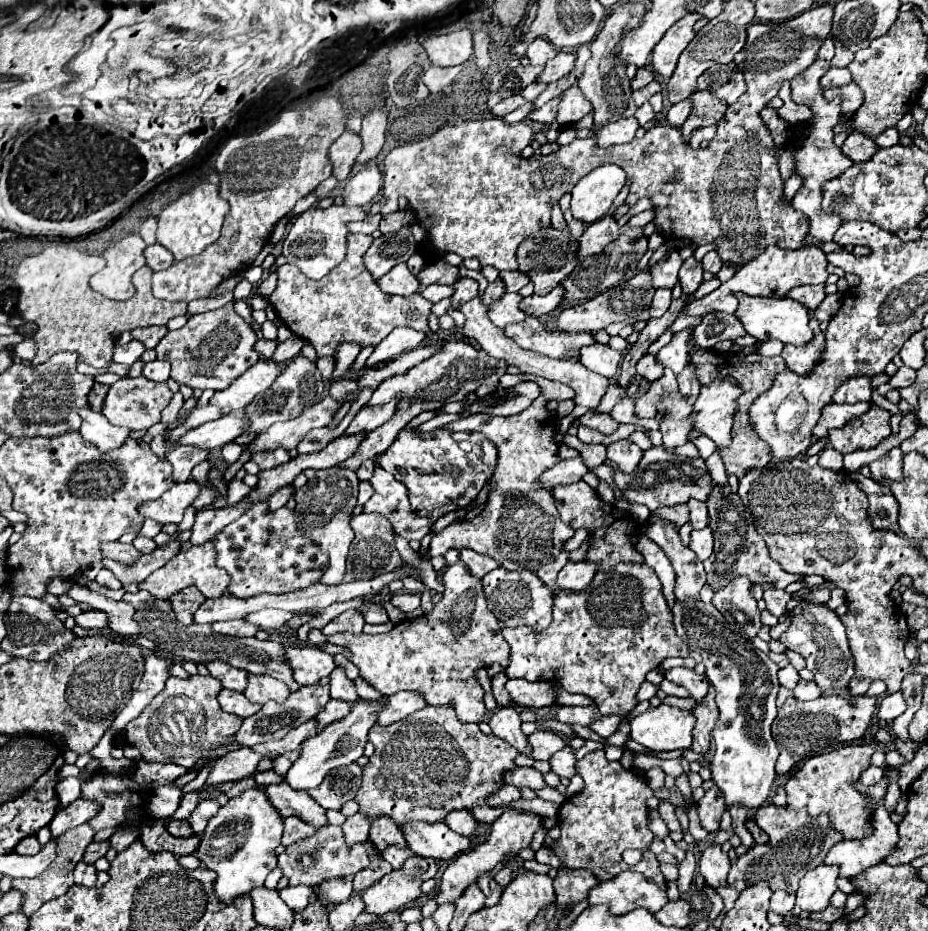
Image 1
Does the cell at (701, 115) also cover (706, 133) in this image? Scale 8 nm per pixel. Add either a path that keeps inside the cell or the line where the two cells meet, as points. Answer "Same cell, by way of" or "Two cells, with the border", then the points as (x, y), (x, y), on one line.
Two cells, with the border (689, 142), (691, 132), (694, 129), (716, 124)

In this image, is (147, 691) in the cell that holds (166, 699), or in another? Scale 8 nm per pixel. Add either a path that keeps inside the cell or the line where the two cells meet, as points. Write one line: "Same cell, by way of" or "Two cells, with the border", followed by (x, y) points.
Two cells, with the border (124, 733), (130, 721), (134, 721), (150, 705), (152, 699), (164, 689), (166, 679), (170, 673)

